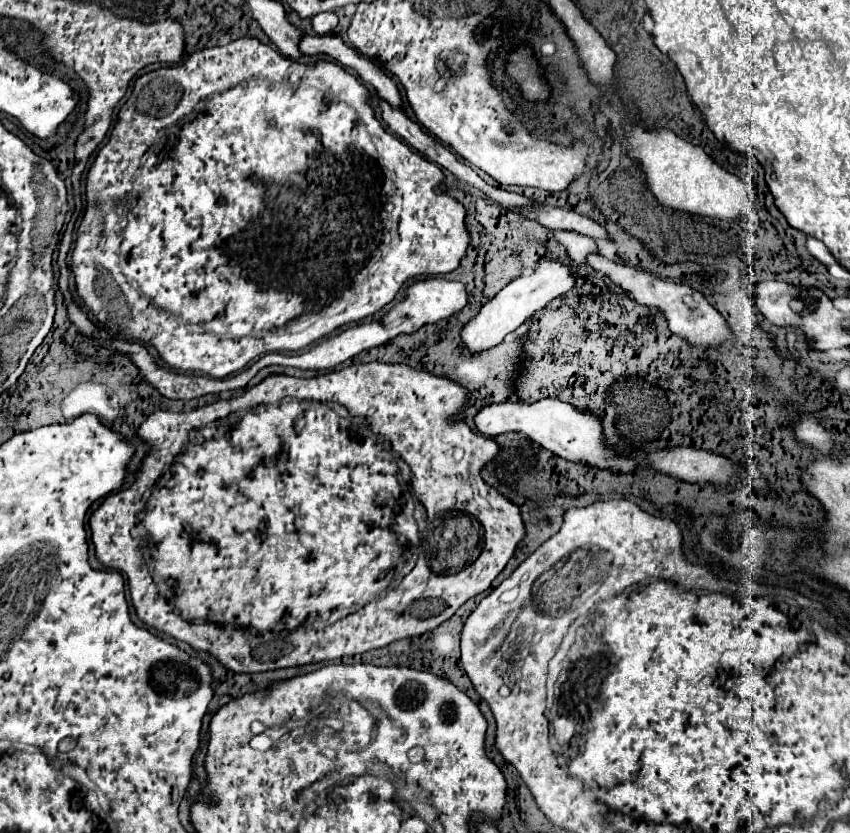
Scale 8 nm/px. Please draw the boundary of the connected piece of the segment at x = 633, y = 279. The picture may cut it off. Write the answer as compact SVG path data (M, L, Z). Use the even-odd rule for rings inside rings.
M595 252L595 254L589 254L587 256L587 264L597 270L597 272L603 272L605 276L611 278L611 282L615 286L619 286L629 300L649 308L649 310L655 310L655 312L661 312L667 322L669 322L669 330L681 338L685 338L687 342L691 344L727 344L727 342L733 342L733 334L731 330L727 328L727 322L725 318L705 300L705 296L685 284L675 284L675 282L665 282L657 276L653 276L651 272L647 270L641 270L641 268L635 268L635 266L629 266L629 264L623 264L623 262L617 262L617 260L611 260L611 258L605 258L603 254Z

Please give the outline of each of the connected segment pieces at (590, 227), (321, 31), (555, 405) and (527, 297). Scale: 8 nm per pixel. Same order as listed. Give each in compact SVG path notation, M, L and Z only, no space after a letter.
M535 204L531 210L517 210L517 212L529 220L543 224L545 228L551 228L551 230L567 230L567 232L585 234L585 236L593 238L595 242L609 240L609 232L599 222L595 222L593 218L581 216L573 210L567 210L567 208Z
M321 12L321 14L313 16L313 30L319 36L325 36L325 34L333 32L335 26L337 26L337 14L335 12Z
M555 398L537 400L533 404L527 402L501 402L489 404L475 414L475 426L483 436L495 438L505 432L519 432L527 436L531 442L539 444L541 448L571 460L571 462L587 462L599 468L611 468L617 472L633 472L637 462L627 456L619 456L615 448L607 448L603 440L603 428L599 416L591 412L579 412L567 402L559 402Z
M543 258L539 262L537 270L515 278L495 298L491 298L487 304L481 306L479 314L475 318L471 318L459 332L463 346L473 354L479 354L479 352L485 352L485 350L497 346L509 332L517 330L529 316L533 316L537 310L545 308L553 298L567 294L575 286L575 280L577 280L577 272L573 272L573 268L569 268L567 264L563 264L559 260Z

